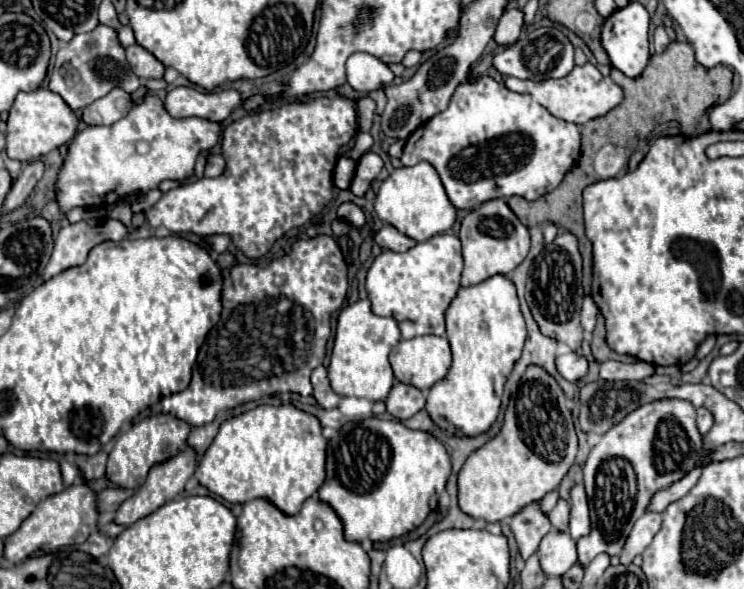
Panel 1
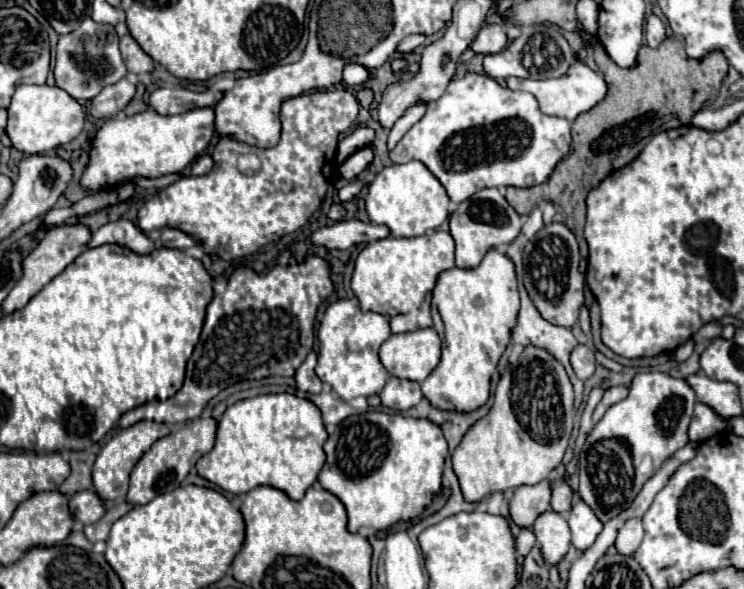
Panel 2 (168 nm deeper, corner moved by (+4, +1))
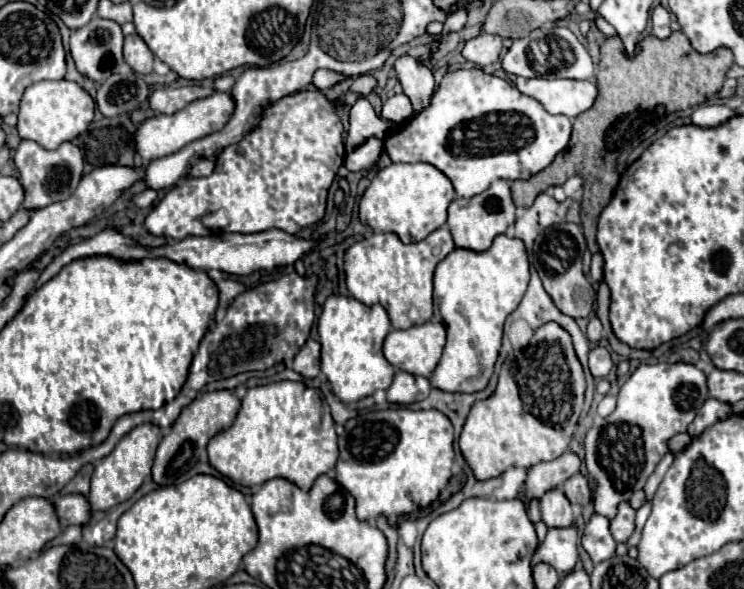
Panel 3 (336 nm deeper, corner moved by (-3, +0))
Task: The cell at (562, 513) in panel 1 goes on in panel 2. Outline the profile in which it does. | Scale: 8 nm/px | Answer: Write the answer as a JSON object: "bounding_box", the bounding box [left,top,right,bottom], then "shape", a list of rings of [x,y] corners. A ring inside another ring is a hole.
{"bounding_box":[552,482,572,512],"shape":[[[558,482],[552,490],[552,510],[556,512],[568,512],[572,502],[572,488],[566,482]]]}

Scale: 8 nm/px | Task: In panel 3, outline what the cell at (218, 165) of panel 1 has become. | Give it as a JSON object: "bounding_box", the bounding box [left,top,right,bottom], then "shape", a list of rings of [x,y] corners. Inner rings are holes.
{"bounding_box":[191,159,215,177],"shape":[[[201,159],[199,163],[193,165],[191,175],[193,175],[193,177],[207,177],[207,175],[213,173],[213,169],[215,169],[215,163],[213,163],[213,161],[209,161],[209,159]]]}

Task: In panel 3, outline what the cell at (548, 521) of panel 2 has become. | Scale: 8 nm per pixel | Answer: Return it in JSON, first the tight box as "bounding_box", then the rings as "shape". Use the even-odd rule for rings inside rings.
{"bounding_box":[539,489,575,527],"shape":[[[553,489],[541,497],[539,511],[541,511],[541,521],[547,527],[571,527],[575,521],[571,503],[559,489]]]}

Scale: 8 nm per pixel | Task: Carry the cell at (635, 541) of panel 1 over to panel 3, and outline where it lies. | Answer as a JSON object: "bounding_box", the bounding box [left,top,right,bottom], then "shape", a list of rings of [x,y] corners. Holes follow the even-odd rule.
{"bounding_box":[611,503,635,543],"shape":[[[621,503],[617,517],[611,521],[611,533],[615,541],[625,543],[635,531],[635,511],[629,507],[629,503]]]}

